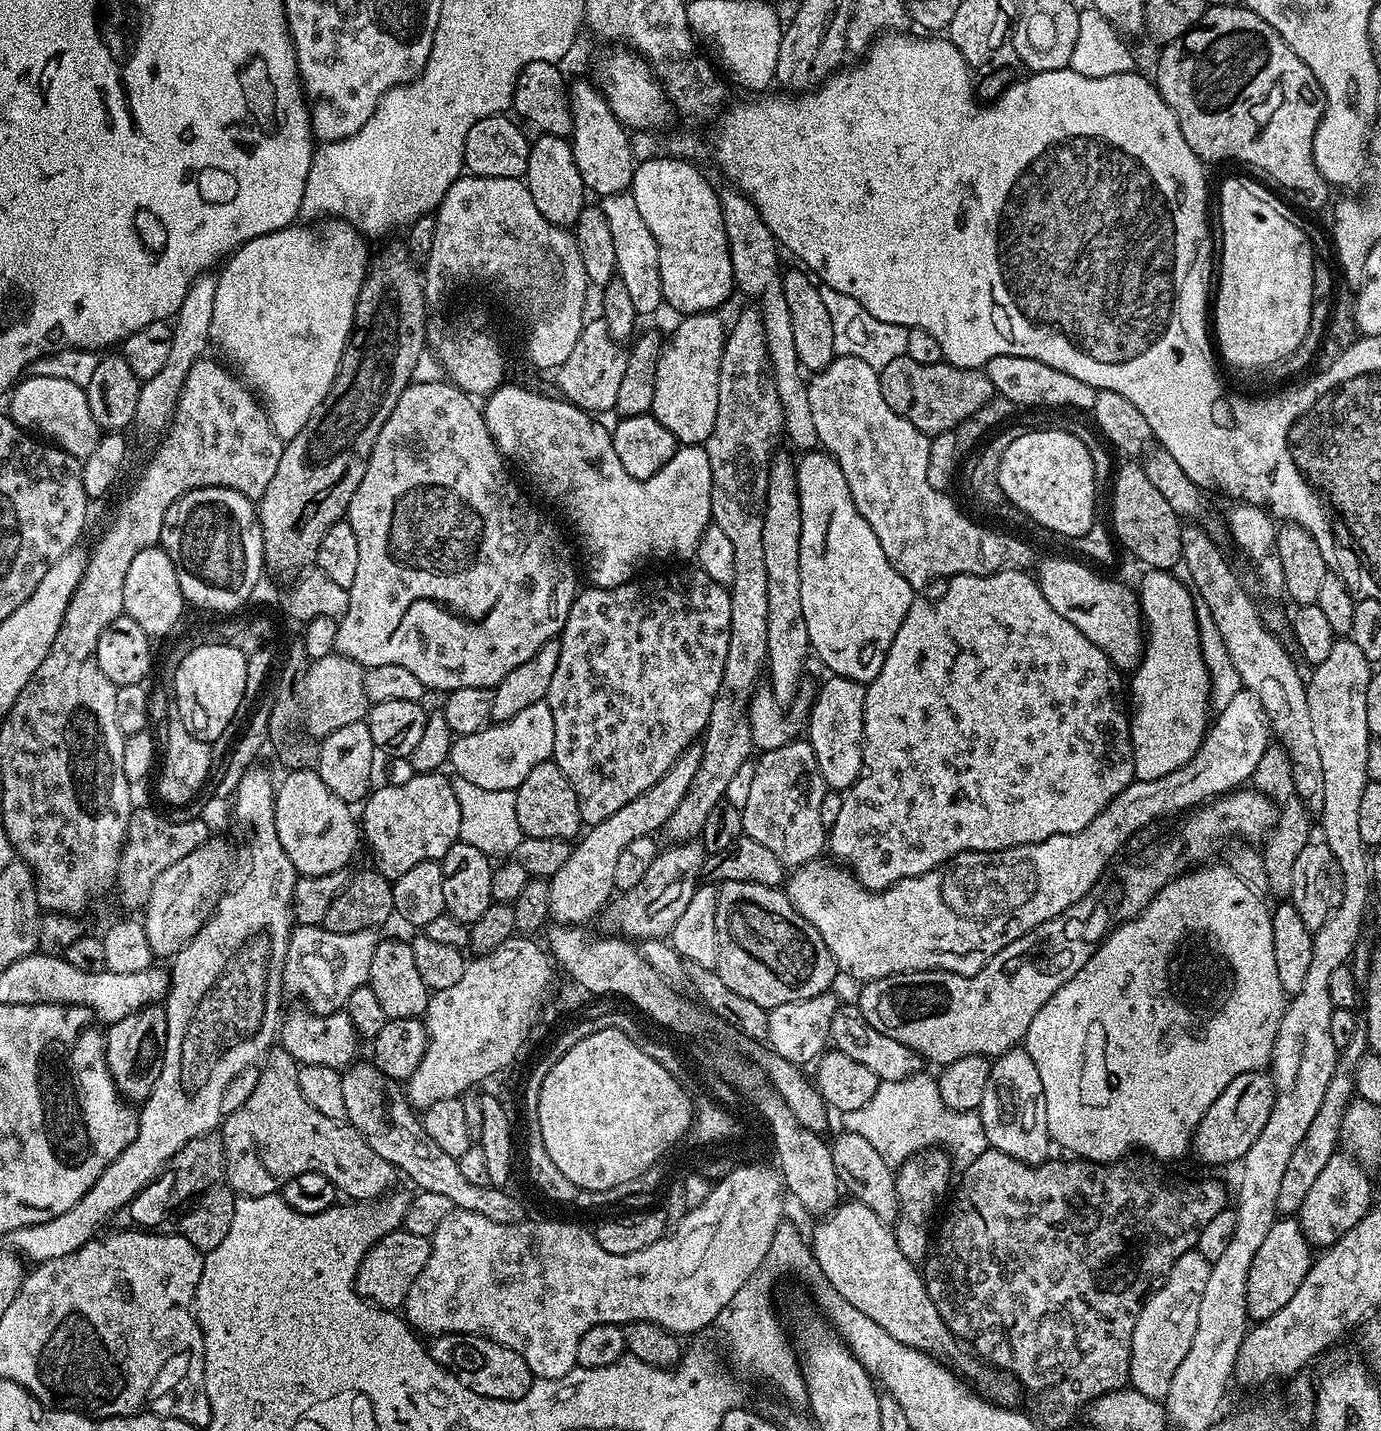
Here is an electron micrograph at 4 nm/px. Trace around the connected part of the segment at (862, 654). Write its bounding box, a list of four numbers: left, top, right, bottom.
[796,450,914,685]

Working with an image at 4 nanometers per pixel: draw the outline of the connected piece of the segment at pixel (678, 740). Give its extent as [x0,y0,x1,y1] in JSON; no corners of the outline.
[546,570,732,826]

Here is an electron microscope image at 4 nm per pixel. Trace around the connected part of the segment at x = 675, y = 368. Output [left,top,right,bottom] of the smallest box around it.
[650,311,726,446]

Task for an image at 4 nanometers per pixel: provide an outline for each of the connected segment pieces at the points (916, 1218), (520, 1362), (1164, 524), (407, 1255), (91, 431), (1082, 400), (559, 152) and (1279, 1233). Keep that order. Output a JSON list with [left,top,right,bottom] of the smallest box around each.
[[894,1146,953,1262],[430,1334,534,1400],[1112,463,1182,570],[356,1230,431,1309],[6,374,102,462],[986,356,1097,410],[526,135,586,226],[1246,1219,1313,1322]]

